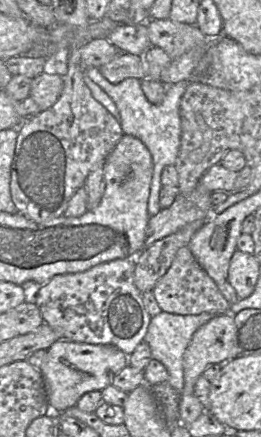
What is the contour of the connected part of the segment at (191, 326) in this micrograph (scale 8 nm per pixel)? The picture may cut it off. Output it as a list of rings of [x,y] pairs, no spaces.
[[[162,311],[150,319],[143,341],[149,345],[152,359],[158,360],[166,367],[167,382],[180,394],[184,386],[183,354],[193,334],[214,316],[215,314],[208,312],[198,315],[178,315]]]

